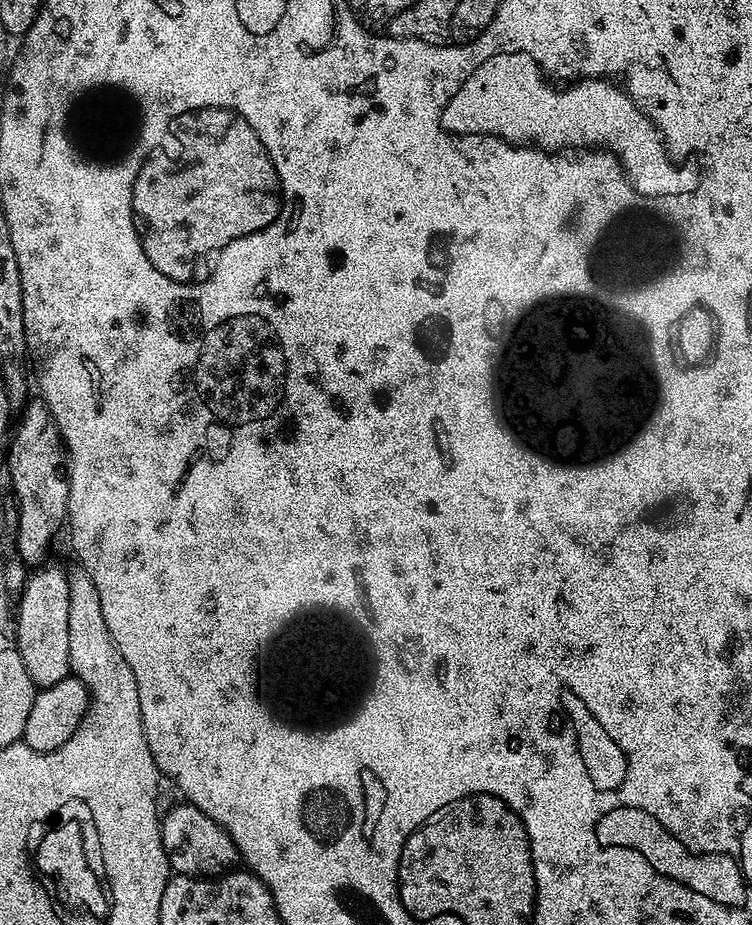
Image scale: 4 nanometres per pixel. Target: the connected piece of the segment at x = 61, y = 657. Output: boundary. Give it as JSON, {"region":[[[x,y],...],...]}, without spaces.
{"region":[[[40,566],[29,575],[28,580],[19,593],[18,607],[14,612],[14,646],[22,654],[22,662],[36,683],[37,689],[54,686],[54,682],[62,682],[72,672],[70,666],[70,594],[68,593],[67,571],[60,568]]]}

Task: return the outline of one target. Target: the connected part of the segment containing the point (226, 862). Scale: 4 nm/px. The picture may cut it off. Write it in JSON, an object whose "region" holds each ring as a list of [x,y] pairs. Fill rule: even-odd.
{"region":[[[179,803],[163,813],[160,826],[169,869],[181,876],[197,878],[215,878],[233,871],[238,864],[238,853],[228,831],[192,804]]]}

